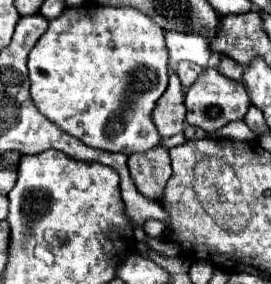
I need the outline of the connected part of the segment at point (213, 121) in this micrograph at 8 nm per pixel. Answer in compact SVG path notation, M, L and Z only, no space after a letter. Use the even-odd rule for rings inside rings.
M203 69L199 79L187 89L185 107L187 107L187 125L213 133L231 121L243 119L249 109L249 97L241 83L231 81L229 77L223 77L217 69Z

